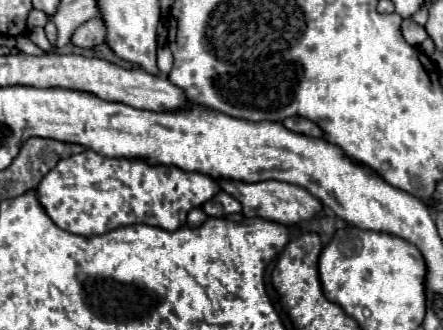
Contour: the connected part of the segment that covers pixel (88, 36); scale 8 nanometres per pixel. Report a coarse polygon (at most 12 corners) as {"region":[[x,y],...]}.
{"region":[[89,19],[71,37],[75,47],[99,47],[105,41],[103,21]]}

